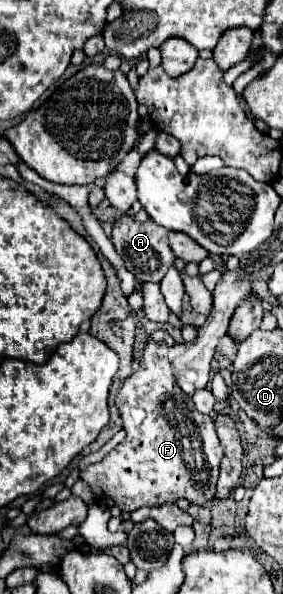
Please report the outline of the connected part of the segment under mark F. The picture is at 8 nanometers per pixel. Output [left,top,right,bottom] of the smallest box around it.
[81,338,223,512]

